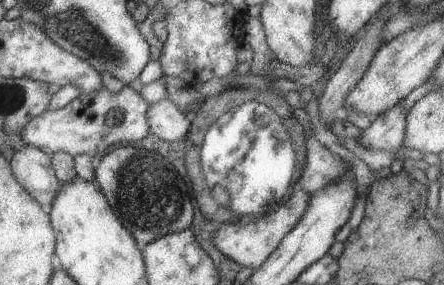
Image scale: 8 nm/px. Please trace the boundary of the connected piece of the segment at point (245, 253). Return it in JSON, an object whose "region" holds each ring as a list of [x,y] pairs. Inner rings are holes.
{"region":[[[295,187],[290,198],[277,210],[263,214],[257,222],[250,222],[246,226],[220,224],[213,238],[213,244],[228,258],[242,267],[256,269],[275,250],[282,238],[299,222],[305,212],[311,194]]]}

